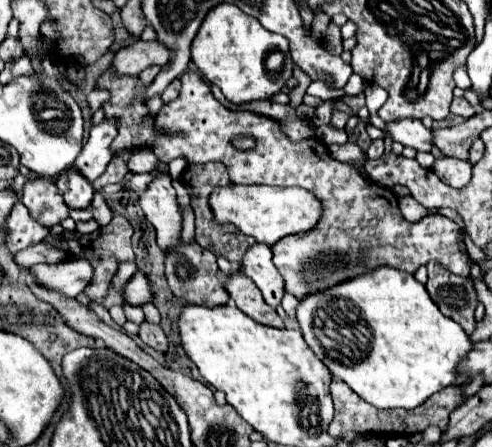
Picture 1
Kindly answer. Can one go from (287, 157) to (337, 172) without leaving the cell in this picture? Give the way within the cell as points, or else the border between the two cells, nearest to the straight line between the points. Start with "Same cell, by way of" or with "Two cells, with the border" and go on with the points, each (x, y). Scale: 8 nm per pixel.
Same cell, by way of (307, 164), (336, 164)

